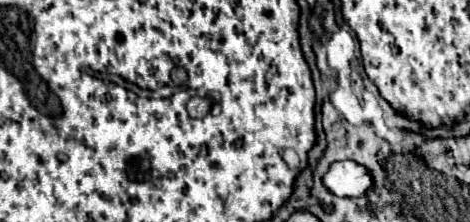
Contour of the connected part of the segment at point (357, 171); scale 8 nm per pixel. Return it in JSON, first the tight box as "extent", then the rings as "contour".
{"extent":[323,161,373,197],"contour":[[[357,161],[333,163],[323,181],[327,189],[339,197],[363,197],[373,187],[371,171]]]}

